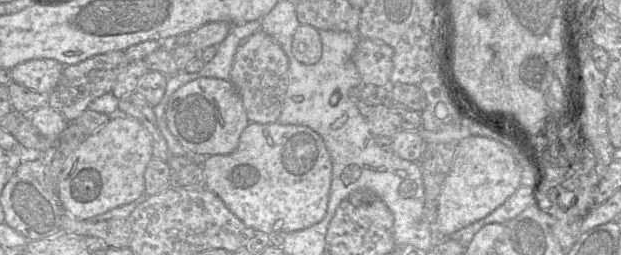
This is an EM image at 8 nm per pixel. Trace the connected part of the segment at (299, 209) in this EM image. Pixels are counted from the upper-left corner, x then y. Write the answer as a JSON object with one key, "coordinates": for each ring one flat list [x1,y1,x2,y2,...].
{"coordinates":[[250,122,240,136,237,149,231,154,219,154,208,156,203,165,203,172,207,182,207,188,214,192,246,226,256,232,266,234,289,233,309,228,320,221,326,215,332,181,332,160,321,136,310,127,304,125,282,124,280,122,261,124]]}

